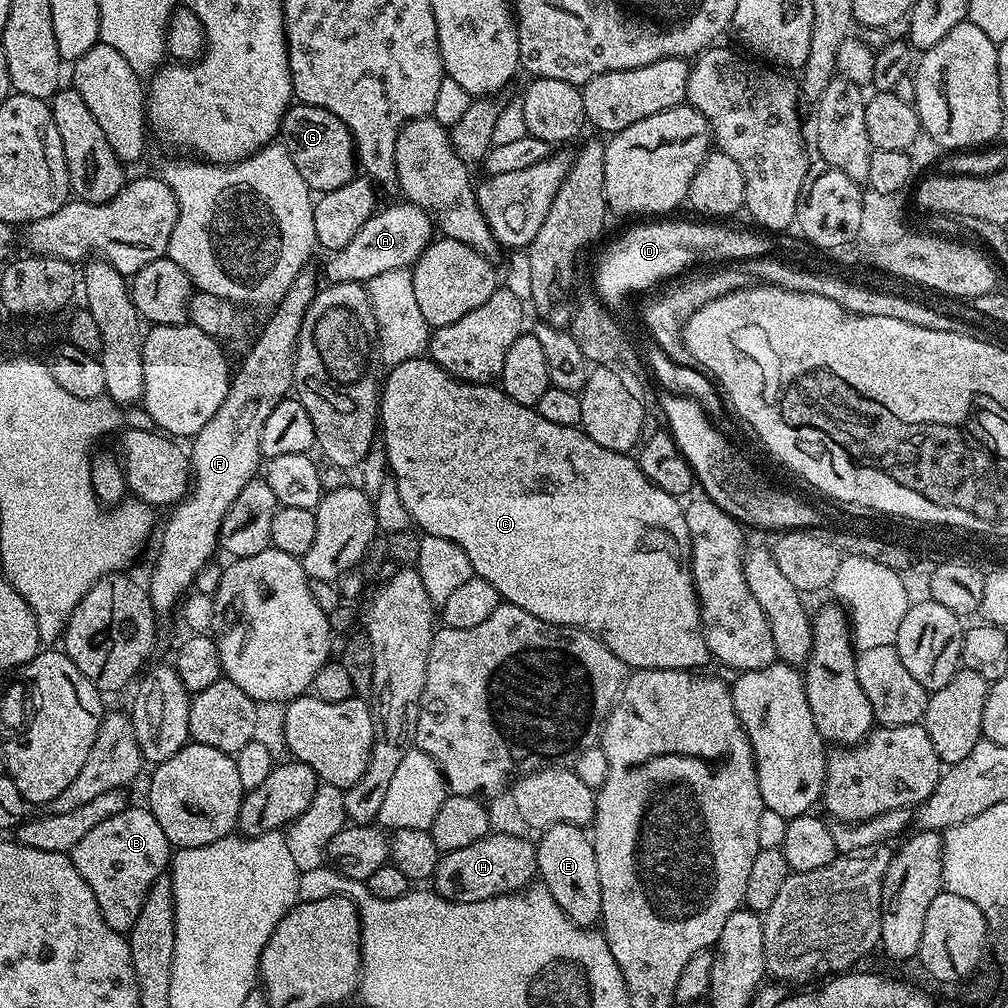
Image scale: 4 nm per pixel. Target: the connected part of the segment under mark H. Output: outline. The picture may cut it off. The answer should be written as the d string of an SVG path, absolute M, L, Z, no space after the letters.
M489 834L478 842L470 842L470 846L462 846L462 850L443 853L430 877L430 888L443 900L469 904L519 892L529 887L536 875L536 844L533 841L520 836Z

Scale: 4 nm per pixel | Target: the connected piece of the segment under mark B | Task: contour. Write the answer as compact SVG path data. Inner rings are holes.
M129 806L122 814L114 814L114 818L106 818L106 822L98 822L78 846L70 853L78 874L94 890L94 898L98 898L98 910L102 910L102 918L106 918L106 926L115 932L129 933L134 922L138 922L138 914L142 911L142 902L146 902L146 894L150 886L159 876L165 875L174 849L169 844L166 834L162 834L162 826L158 826L158 818L149 812L147 807Z

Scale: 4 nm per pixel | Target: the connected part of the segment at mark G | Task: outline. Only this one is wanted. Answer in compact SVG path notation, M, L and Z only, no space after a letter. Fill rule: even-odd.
M299 102L293 103L284 116L282 143L290 158L294 158L298 174L302 174L313 193L323 194L338 190L338 186L346 186L357 175L356 141L342 122L342 118L330 114L330 110Z

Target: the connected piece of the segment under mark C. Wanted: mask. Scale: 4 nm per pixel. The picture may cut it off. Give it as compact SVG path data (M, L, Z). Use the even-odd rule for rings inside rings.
M417 358L407 360L401 364L393 364L387 371L388 376L386 372L380 389L380 418L378 424L382 429L382 438L384 434L382 447L384 453L388 455L388 471L391 479L395 480L398 486L398 494L402 498L402 506L408 511L409 521L413 525L417 524L415 527L421 533L437 536L438 538L446 538L459 546L466 554L466 558L470 558L470 566L473 573L482 577L486 582L490 582L490 586L494 586L494 590L498 590L501 601L513 604L530 614L534 614L534 618L542 618L551 624L561 624L563 628L580 628L582 631L590 633L591 636L597 636L629 669L678 668L681 670L700 670L703 669L700 667L704 663L709 663L710 653L704 641L704 632L700 628L700 604L696 600L696 587L692 581L692 543L690 542L690 534L686 530L686 518L684 517L681 501L675 496L666 494L666 490L654 486L654 482L650 482L650 478L646 478L646 474L642 474L639 463L629 453L606 450L606 446L598 446L598 442L594 442L594 438L587 436L579 427L567 428L566 426L558 426L554 422L546 422L546 418L542 418L542 414L538 414L535 408L527 408L518 402L514 402L504 393L504 389L495 383L460 380L457 376L451 376L442 366L435 364L431 358Z

